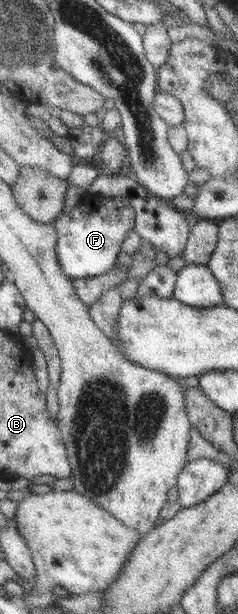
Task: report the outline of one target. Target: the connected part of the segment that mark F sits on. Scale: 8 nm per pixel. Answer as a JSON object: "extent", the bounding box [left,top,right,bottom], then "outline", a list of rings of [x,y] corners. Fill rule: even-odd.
{"extent":[55,196,136,278],"outline":[[[125,196],[115,198],[106,198],[99,202],[99,198],[91,198],[89,202],[81,202],[79,206],[63,213],[55,220],[55,228],[59,232],[58,254],[59,264],[63,266],[63,272],[67,276],[75,278],[91,278],[109,272],[118,264],[123,243],[127,240],[127,235],[131,233],[136,225],[136,210],[133,207],[132,200]]]}

